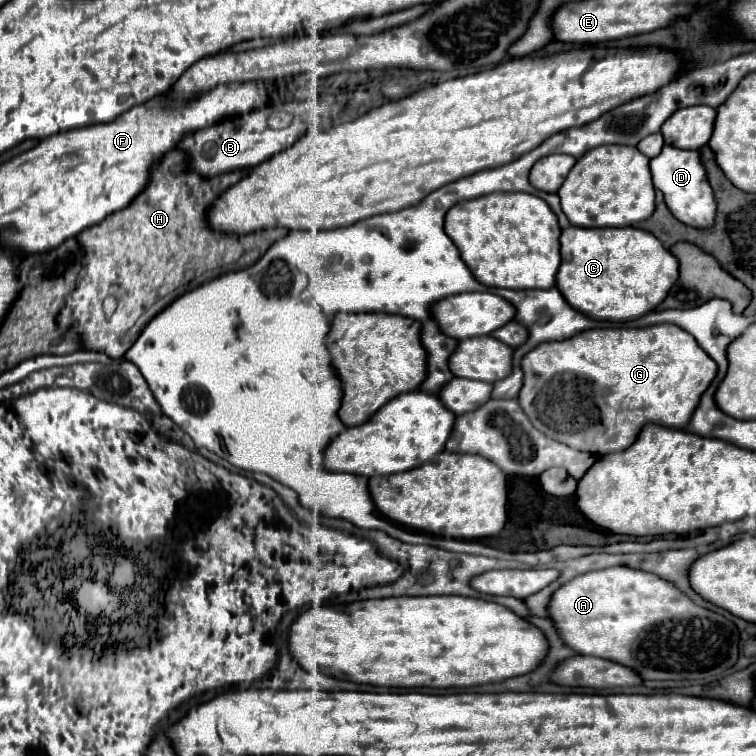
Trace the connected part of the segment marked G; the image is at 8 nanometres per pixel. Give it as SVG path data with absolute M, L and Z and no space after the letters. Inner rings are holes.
M674 324L646 328L594 328L562 342L544 342L524 356L522 370L524 386L518 402L534 428L570 448L600 456L632 446L648 422L686 428L692 418L692 408L696 408L700 396L718 374L716 362L706 352L700 352L700 346L688 336L688 332Z

